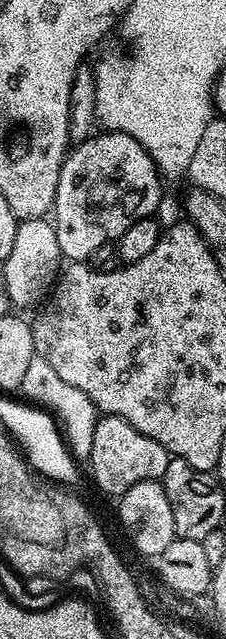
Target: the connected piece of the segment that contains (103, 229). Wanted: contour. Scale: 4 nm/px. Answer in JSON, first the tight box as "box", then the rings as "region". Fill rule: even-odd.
{"box":[54,133,162,260],"region":[[[97,133],[84,142],[73,145],[60,166],[54,207],[54,229],[57,232],[58,248],[68,260],[88,260],[102,245],[115,243],[126,232],[126,228],[130,228],[138,220],[153,217],[162,197],[161,173],[146,147],[130,135],[100,133],[104,134]]]}

